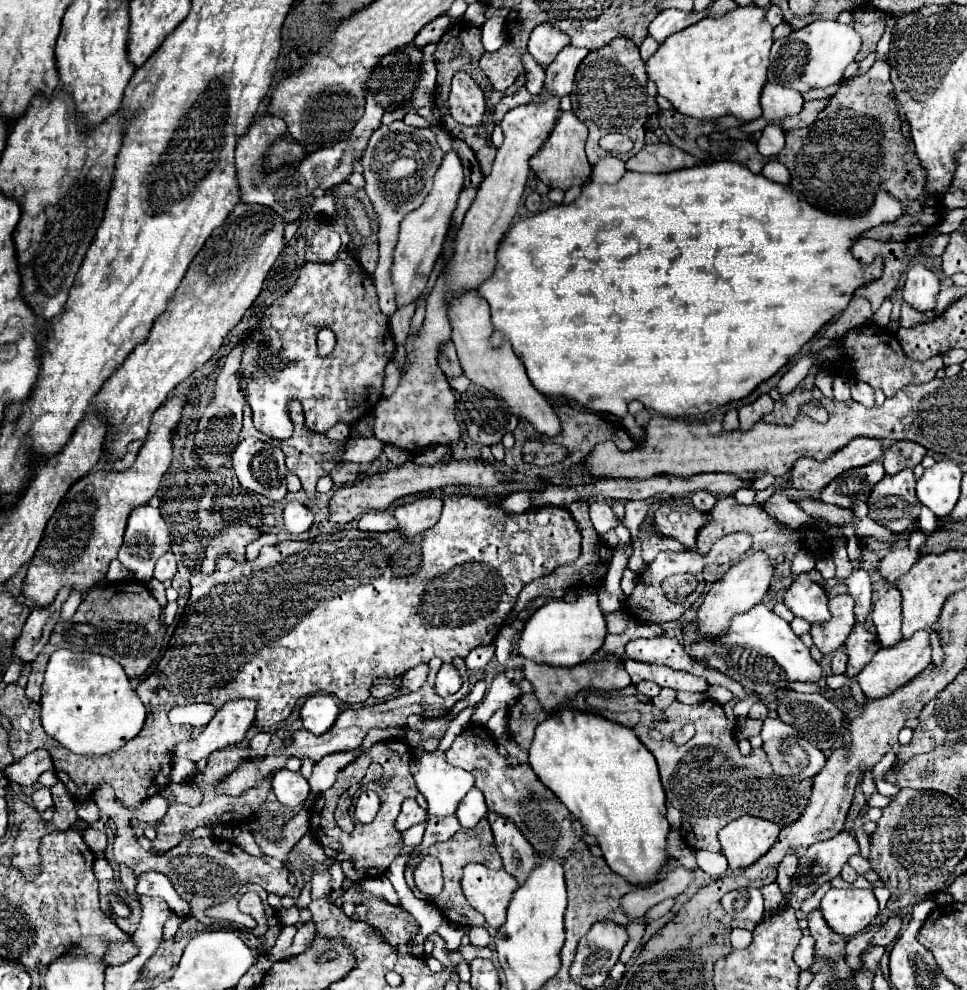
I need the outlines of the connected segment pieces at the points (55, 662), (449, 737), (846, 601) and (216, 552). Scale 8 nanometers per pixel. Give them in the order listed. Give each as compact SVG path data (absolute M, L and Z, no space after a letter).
M58 649L50 655L40 705L46 733L78 755L112 753L134 739L146 721L144 703L114 659L68 649Z
M467 707L462 710L450 723L448 730L446 731L443 739L440 741L438 749L436 751L448 750L456 736L458 736L469 724L472 714L474 713L474 707Z
M842 593L830 599L832 619L820 625L812 625L812 641L822 653L832 653L844 645L848 635L856 625L854 615L854 597L850 593Z
M234 525L226 531L222 531L218 537L214 537L206 549L206 557L204 557L204 563L202 563L202 571L204 573L214 573L214 563L218 557L222 555L228 555L242 563L244 561L244 547L246 543L258 539L260 531L254 529L254 527L248 527L248 525Z

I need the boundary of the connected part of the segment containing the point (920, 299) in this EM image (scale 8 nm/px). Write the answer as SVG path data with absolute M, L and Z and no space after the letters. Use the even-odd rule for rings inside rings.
M912 265L906 273L906 283L902 287L904 301L918 311L932 311L936 295L940 291L940 279L934 271L924 265Z

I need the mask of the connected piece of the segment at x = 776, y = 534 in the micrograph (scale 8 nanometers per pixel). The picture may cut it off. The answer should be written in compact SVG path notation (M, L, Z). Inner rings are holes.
M722 497L716 501L716 505L712 507L712 511L708 513L710 515L710 521L698 531L698 537L696 537L696 551L700 555L706 555L710 551L710 547L714 545L714 541L718 541L720 537L728 535L728 533L748 533L750 537L754 537L753 551L762 550L766 551L770 557L778 557L778 555L784 555L786 557L786 567L792 565L792 559L794 559L794 553L798 549L798 545L794 543L792 537L784 537L776 523L768 517L766 511L762 511L758 505L740 505L734 497Z

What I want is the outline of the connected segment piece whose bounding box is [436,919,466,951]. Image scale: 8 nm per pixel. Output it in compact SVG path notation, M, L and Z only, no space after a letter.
M442 921L442 925L438 927L438 931L436 931L444 941L446 941L446 949L450 949L450 951L454 951L454 949L458 949L460 947L460 939L464 937L464 927L456 927L456 925L452 925L450 921Z

